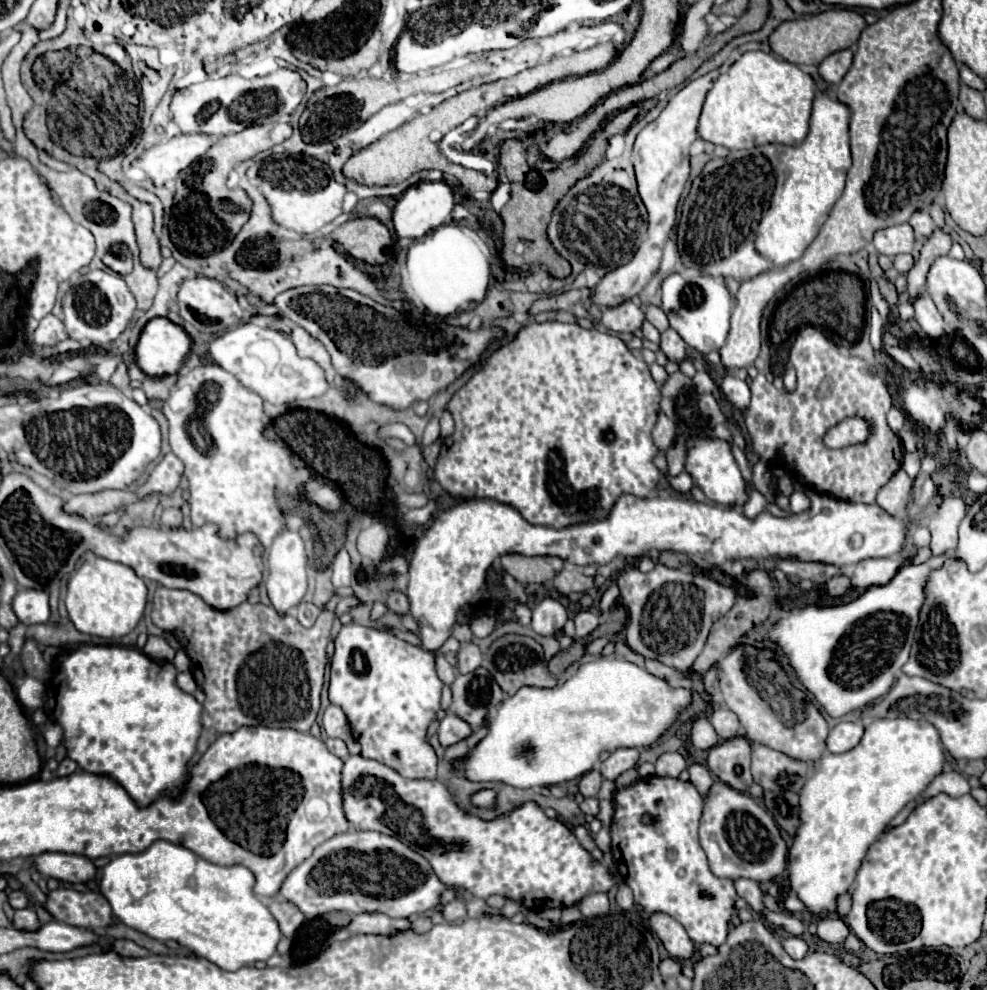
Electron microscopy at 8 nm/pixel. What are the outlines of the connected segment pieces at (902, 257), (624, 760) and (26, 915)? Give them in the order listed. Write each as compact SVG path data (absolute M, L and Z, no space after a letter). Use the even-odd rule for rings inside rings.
M898 254L892 258L892 262L898 272L908 272L914 266L914 256L912 254Z
M620 748L620 750L614 750L614 752L600 764L602 778L606 778L606 780L616 780L622 772L638 766L638 760L640 760L640 750L638 750L638 748Z
M24 908L24 910L16 910L14 920L12 920L16 930L24 930L24 932L36 932L42 924L36 916L36 912L32 908Z

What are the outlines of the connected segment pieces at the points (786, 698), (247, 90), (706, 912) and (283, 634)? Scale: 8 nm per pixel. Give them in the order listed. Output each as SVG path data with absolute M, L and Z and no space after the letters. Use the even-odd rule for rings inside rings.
M738 646L718 662L718 678L724 702L738 716L750 742L764 744L802 762L816 762L824 754L826 720L806 694L790 684L786 672L774 662L772 652L756 646Z
M278 68L276 72L268 76L256 76L256 78L242 78L238 74L230 74L216 80L206 80L210 84L200 84L190 90L178 90L172 96L172 116L174 122L184 132L202 132L210 136L226 136L240 132L254 124L270 124L270 122L282 122L288 116L294 114L298 108L304 92L306 82L300 78L296 70Z
M650 776L634 782L628 788L622 788L614 796L614 820L612 820L612 856L614 862L634 892L634 900L644 908L646 914L664 912L676 918L690 938L696 944L714 944L722 946L726 942L730 920L736 916L736 890L730 878L718 878L710 872L706 854L698 842L698 824L704 810L704 800L698 790L690 782L682 782L678 778L660 778ZM642 816L650 816L650 822L642 822ZM668 848L676 850L676 860L668 860Z
M160 586L152 600L152 622L162 630L170 630L192 660L190 670L206 694L202 714L204 728L214 728L218 734L236 732L242 726L294 728L308 732L314 724L324 686L326 646L334 622L332 612L322 612L312 628L304 628L290 612L278 614L266 604L242 602L230 610L214 610L200 596L188 590Z

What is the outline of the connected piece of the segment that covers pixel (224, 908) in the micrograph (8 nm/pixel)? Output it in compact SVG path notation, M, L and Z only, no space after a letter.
M164 840L140 854L112 858L100 876L100 892L122 924L162 942L176 940L224 970L268 960L282 938L276 918L254 894L254 884L254 874L244 866L218 866Z

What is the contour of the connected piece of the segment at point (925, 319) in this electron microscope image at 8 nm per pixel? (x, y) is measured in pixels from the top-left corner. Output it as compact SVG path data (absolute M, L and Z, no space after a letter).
M928 294L914 302L914 310L916 310L916 322L922 326L922 330L929 338L940 338L944 334L944 320L940 312L934 308L934 302L930 300Z

